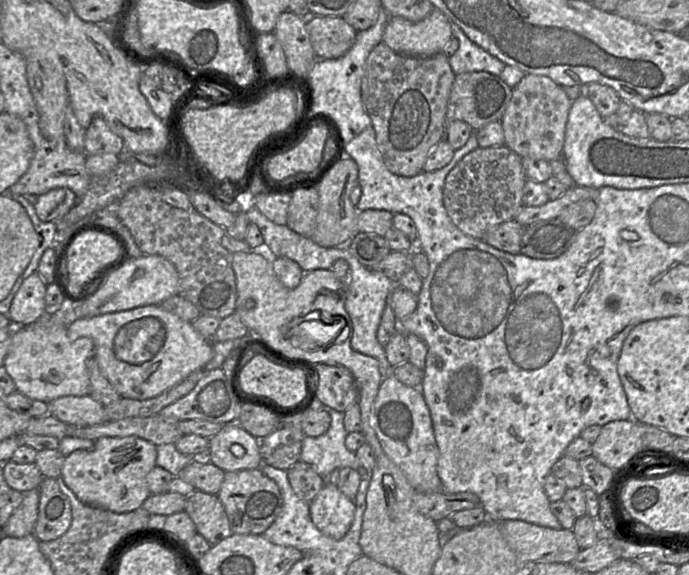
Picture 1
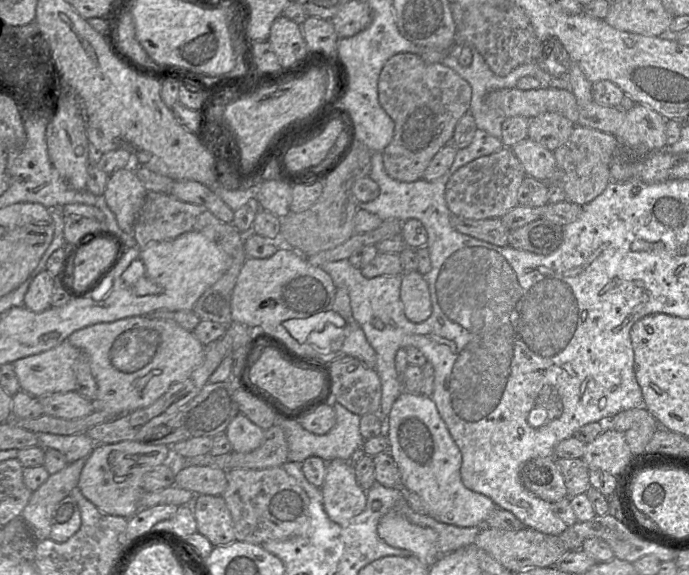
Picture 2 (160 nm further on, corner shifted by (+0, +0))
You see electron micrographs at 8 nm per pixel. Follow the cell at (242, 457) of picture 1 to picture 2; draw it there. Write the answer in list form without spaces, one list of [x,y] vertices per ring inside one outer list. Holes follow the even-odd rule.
[[[238,413],[228,425],[225,434],[231,444],[231,452],[249,453],[261,446],[265,430]]]

